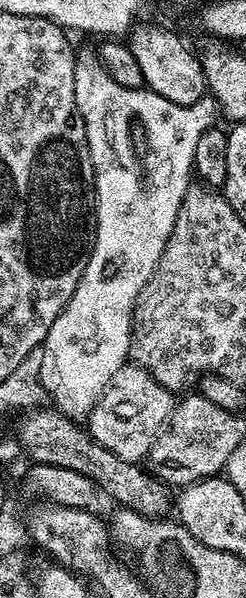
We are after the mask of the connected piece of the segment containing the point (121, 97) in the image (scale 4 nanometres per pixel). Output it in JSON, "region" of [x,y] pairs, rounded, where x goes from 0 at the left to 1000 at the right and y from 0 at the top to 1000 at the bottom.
{"region":[[[390,85],[309,89],[313,109],[305,110],[305,171],[321,191],[346,206],[346,222],[362,239],[362,256],[378,273],[378,316],[386,318],[386,338],[394,353],[386,356],[386,393],[378,396],[378,416],[362,426],[354,445],[337,452],[337,465],[321,465],[321,478],[305,478],[305,492],[272,505],[272,512],[224,532],[207,552],[191,559],[183,574],[167,577],[175,609],[163,614],[159,632],[195,667],[211,671],[224,682],[252,689],[272,699],[309,706],[358,704],[366,692],[386,686],[402,666],[423,659],[427,647],[451,639],[467,619],[484,619],[528,600],[524,580],[541,564],[541,522],[557,517],[557,503],[573,500],[573,488],[598,478],[606,467],[630,458],[646,445],[646,431],[663,431],[663,418],[703,390],[711,365],[728,358],[728,344],[744,338],[752,321],[776,313],[776,296],[789,293],[785,266],[793,264],[793,244],[809,231],[825,231],[837,217],[886,206],[890,176],[862,159],[837,157],[809,164],[776,177],[728,177],[679,164],[663,164],[638,154],[614,154],[585,145],[557,149],[508,149],[500,144],[447,130],[435,117],[411,107],[411,99]]]}

